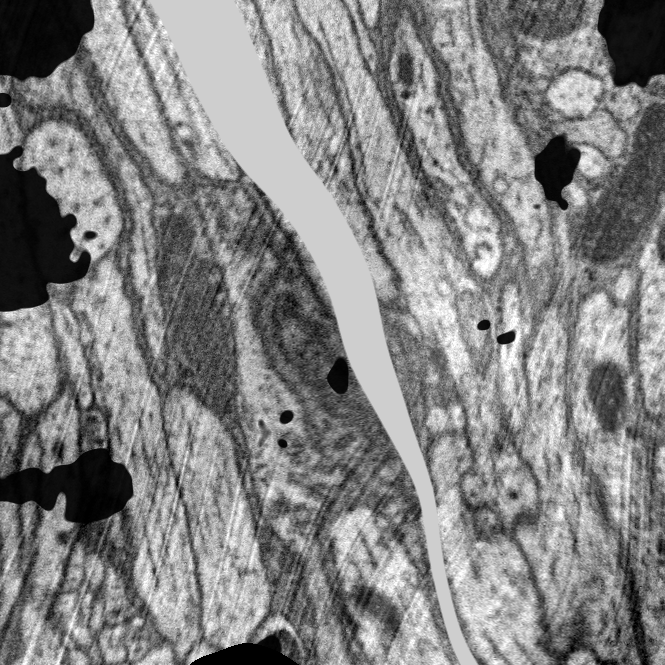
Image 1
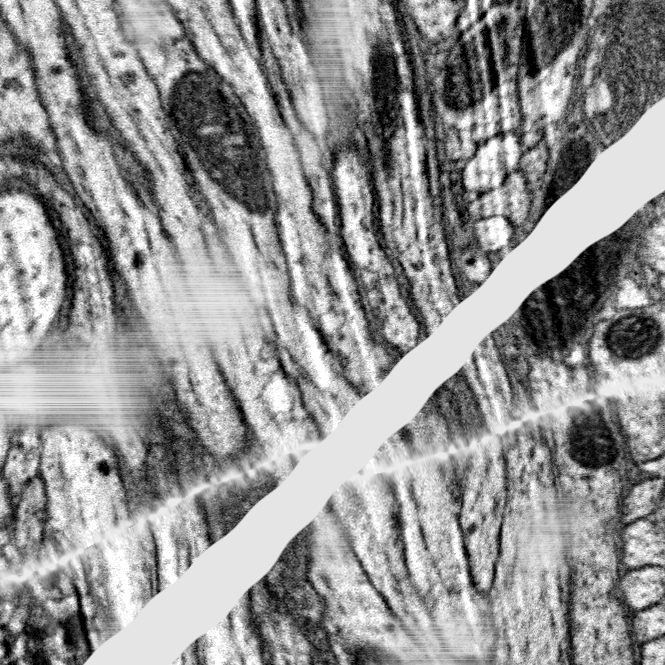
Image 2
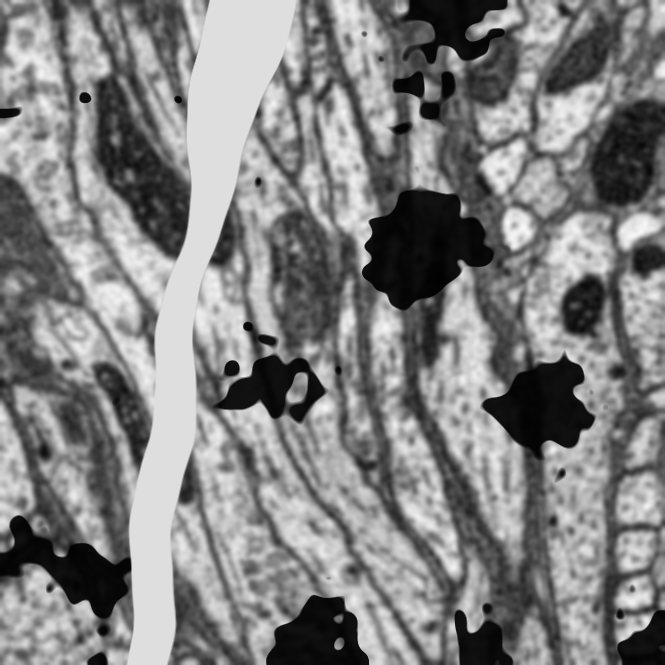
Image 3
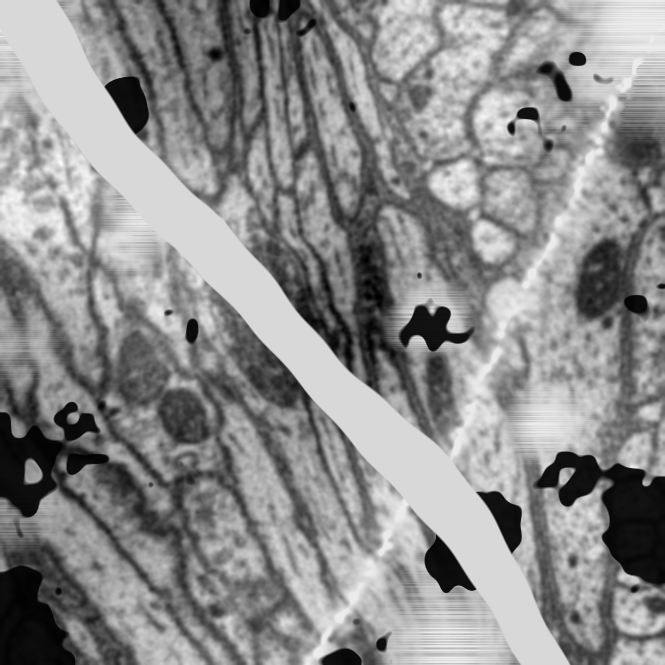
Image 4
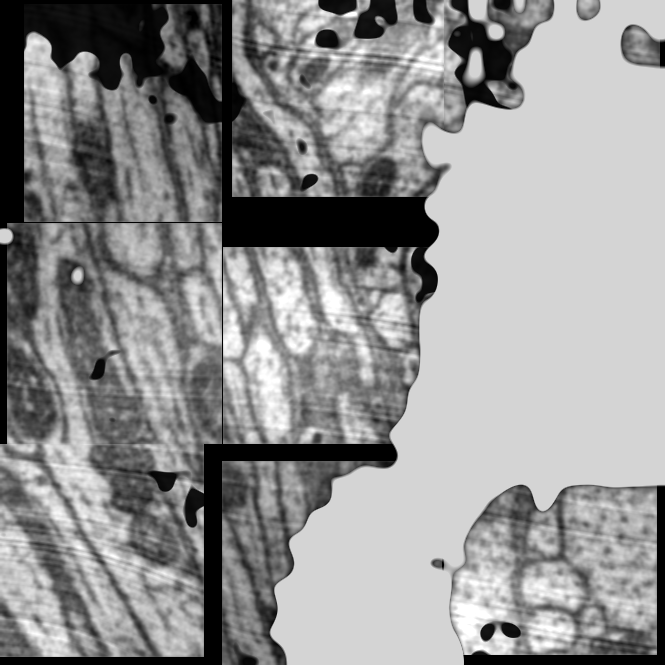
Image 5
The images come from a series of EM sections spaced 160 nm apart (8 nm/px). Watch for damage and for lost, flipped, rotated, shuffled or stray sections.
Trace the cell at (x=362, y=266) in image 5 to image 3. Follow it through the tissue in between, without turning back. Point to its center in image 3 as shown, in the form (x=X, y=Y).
(x=504, y=77)

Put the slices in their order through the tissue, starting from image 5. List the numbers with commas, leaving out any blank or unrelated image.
5, 4, 3, 2, 1

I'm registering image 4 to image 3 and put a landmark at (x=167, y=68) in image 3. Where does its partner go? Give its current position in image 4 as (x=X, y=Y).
(x=237, y=95)

